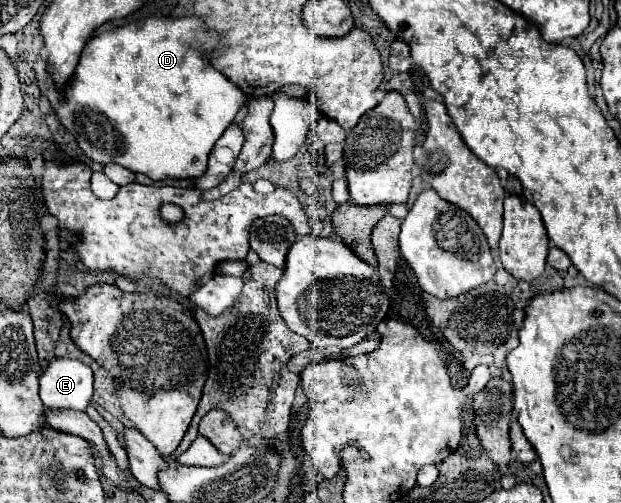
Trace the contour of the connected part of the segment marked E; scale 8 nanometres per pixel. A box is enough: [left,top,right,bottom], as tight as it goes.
[39,358,93,410]

